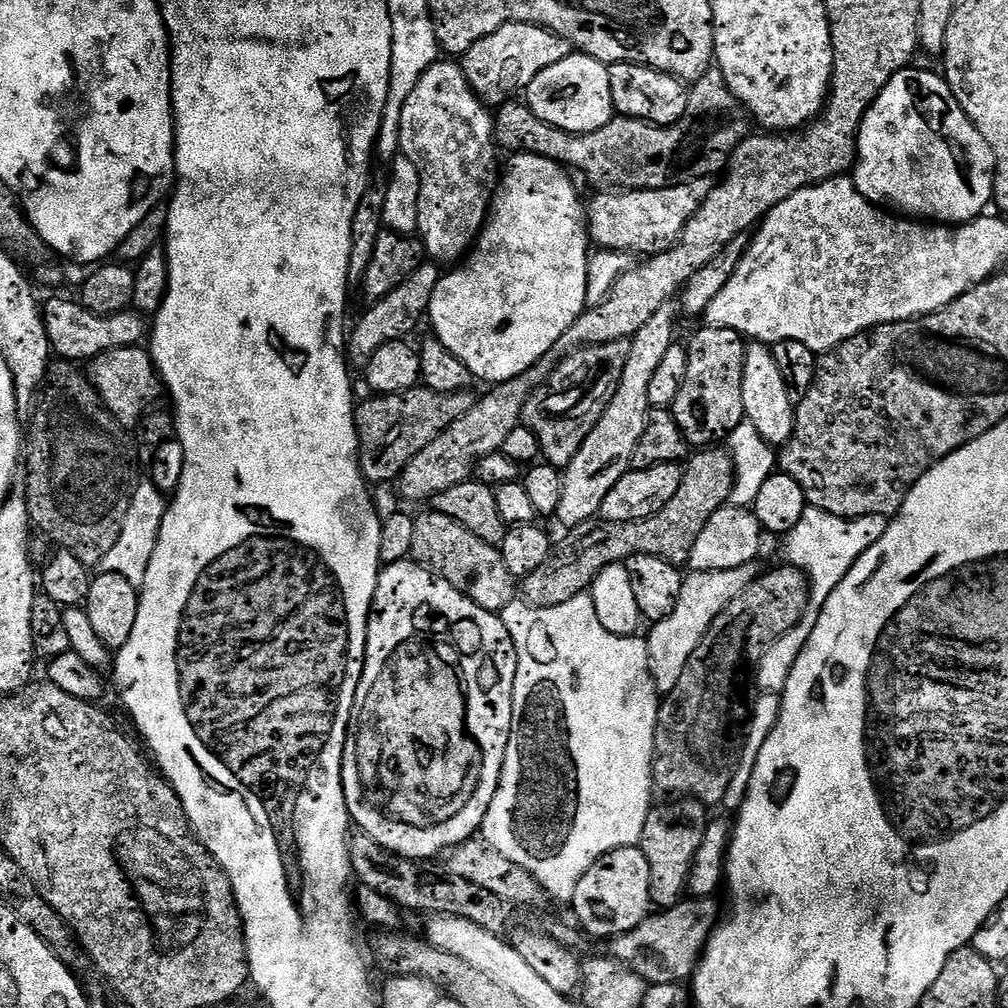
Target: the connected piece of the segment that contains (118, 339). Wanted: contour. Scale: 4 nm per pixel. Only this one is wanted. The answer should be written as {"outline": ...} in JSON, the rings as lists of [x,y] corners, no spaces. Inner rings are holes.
{"outline":[[[44,300],[42,315],[46,334],[50,338],[50,346],[53,353],[61,360],[73,362],[91,362],[98,354],[106,350],[118,350],[119,348],[134,348],[145,339],[145,317],[135,310],[99,316],[91,312],[83,304],[72,300]]]}

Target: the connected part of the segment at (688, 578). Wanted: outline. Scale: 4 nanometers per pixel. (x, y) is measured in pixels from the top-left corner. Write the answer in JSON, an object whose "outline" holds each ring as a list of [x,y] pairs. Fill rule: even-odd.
{"outline":[[[750,563],[746,566],[738,566],[734,570],[689,571],[684,576],[682,590],[678,594],[678,606],[674,606],[674,610],[666,618],[655,621],[651,625],[652,633],[647,633],[646,636],[648,670],[652,674],[652,681],[656,683],[657,693],[667,694],[674,690],[674,686],[678,686],[678,678],[682,678],[682,670],[686,670],[686,662],[690,662],[694,650],[698,650],[702,638],[710,630],[710,626],[718,618],[718,614],[722,610],[726,610],[726,606],[730,606],[730,602],[734,602],[734,598],[738,598],[738,594],[742,594],[742,590],[746,590],[746,586],[750,586],[756,580],[758,575],[756,567],[755,563]]]}

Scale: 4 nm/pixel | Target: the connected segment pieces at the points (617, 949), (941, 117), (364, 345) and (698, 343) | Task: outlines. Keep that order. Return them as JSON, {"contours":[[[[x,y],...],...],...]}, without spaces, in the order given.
{"contours":[[[[685,898],[673,908],[653,911],[634,930],[612,937],[612,959],[627,964],[649,986],[691,981],[693,972],[700,965],[700,955],[712,937],[712,929],[718,923],[716,902],[712,898]]],[[[909,66],[894,74],[864,115],[856,139],[856,188],[873,204],[899,210],[912,218],[939,222],[944,226],[966,224],[977,216],[985,215],[987,208],[984,207],[993,203],[996,159],[986,138],[978,134],[972,120],[954,98],[943,75],[936,73],[935,76],[916,67]]],[[[425,262],[420,265],[418,270],[414,270],[414,274],[410,274],[410,278],[406,278],[406,282],[402,282],[394,290],[390,290],[390,294],[386,294],[384,300],[377,300],[364,312],[364,317],[356,324],[356,329],[351,329],[350,335],[346,340],[346,356],[353,365],[359,366],[367,365],[368,359],[374,354],[374,350],[379,350],[381,346],[386,346],[386,342],[394,342],[395,340],[402,340],[411,337],[411,332],[419,326],[420,323],[425,323],[428,315],[428,307],[434,298],[434,290],[438,286],[440,277],[442,275],[441,269],[435,263]]],[[[704,326],[692,341],[687,341],[686,347],[686,378],[670,411],[689,445],[716,446],[727,441],[741,420],[745,419],[742,406],[742,370],[746,340],[739,332],[729,328]]]]}

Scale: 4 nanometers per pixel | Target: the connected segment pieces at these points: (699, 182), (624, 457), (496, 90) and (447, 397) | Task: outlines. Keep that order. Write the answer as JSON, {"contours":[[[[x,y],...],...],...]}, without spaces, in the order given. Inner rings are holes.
{"contours":[[[[699,176],[696,180],[691,180],[685,184],[671,184],[669,188],[659,188],[658,190],[600,190],[595,193],[596,197],[586,204],[586,227],[588,229],[588,239],[597,249],[610,252],[622,252],[633,254],[641,252],[641,257],[647,258],[657,256],[660,252],[665,252],[680,239],[682,230],[690,218],[702,206],[714,186],[713,181],[707,176]]],[[[675,303],[663,304],[654,318],[650,318],[642,330],[630,337],[632,345],[626,358],[626,370],[622,370],[622,382],[618,382],[618,390],[610,406],[606,406],[602,418],[598,418],[598,426],[590,430],[590,438],[582,442],[582,450],[578,450],[567,468],[563,469],[562,498],[558,501],[555,519],[560,520],[564,530],[577,528],[587,520],[599,517],[602,501],[610,490],[614,490],[614,482],[618,482],[618,478],[625,476],[632,468],[634,446],[638,446],[638,438],[642,438],[642,430],[646,428],[650,381],[666,350],[670,350],[674,343],[675,336],[672,335],[676,332],[676,316],[678,308]]],[[[504,24],[494,34],[486,34],[462,57],[466,82],[474,94],[486,106],[499,106],[507,100],[519,97],[534,82],[542,70],[562,62],[562,58],[573,55],[574,49],[567,40],[539,24]]],[[[417,386],[398,394],[376,394],[364,405],[355,409],[356,441],[360,444],[360,469],[369,485],[384,484],[387,480],[395,481],[415,456],[438,434],[442,434],[470,406],[468,392],[454,394],[438,394],[438,390],[430,390]]]]}

